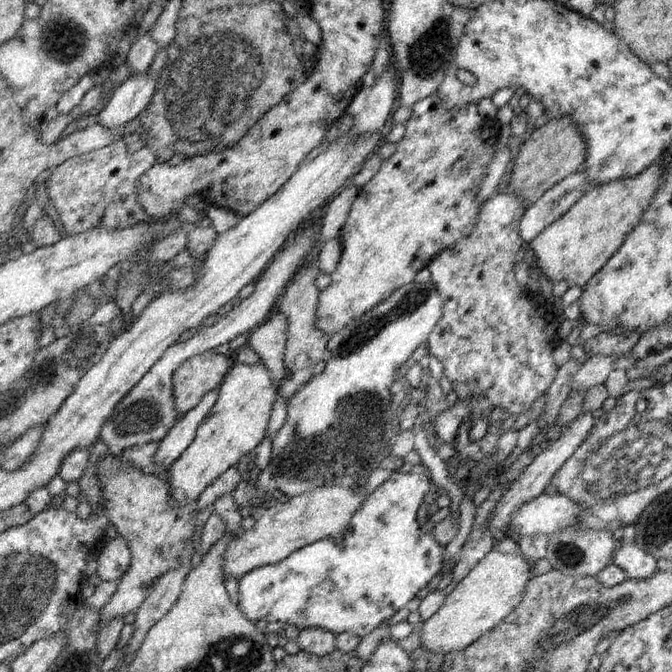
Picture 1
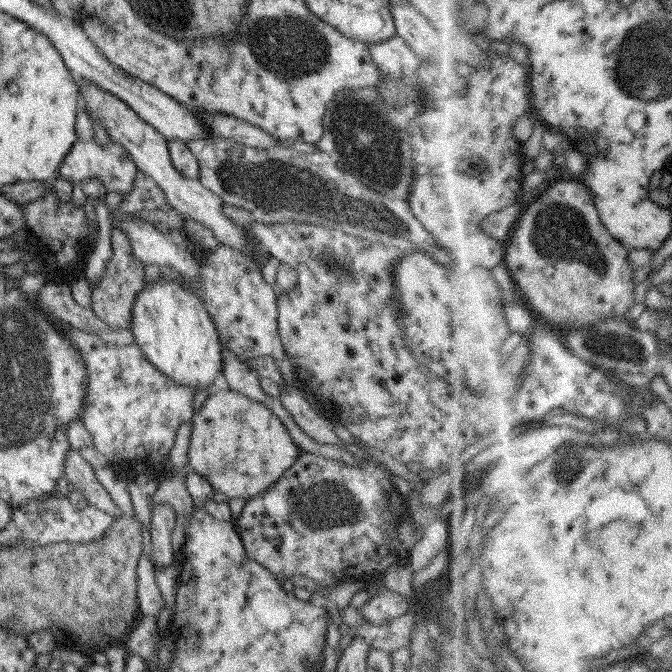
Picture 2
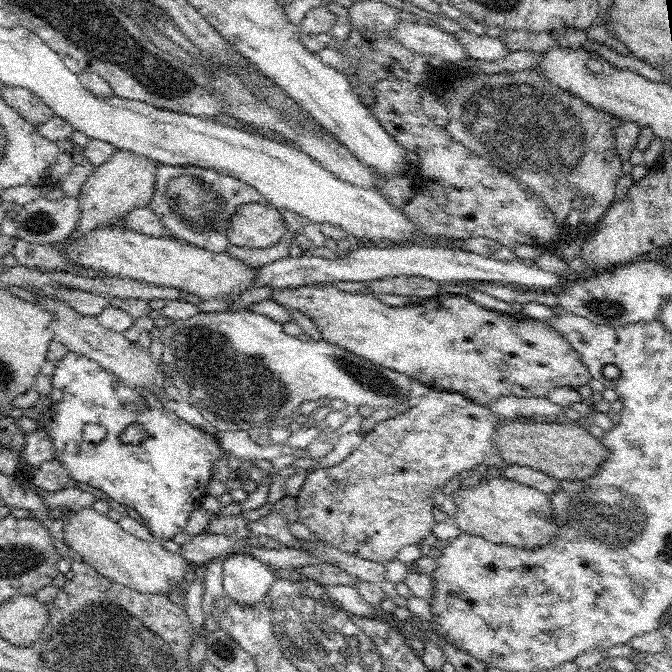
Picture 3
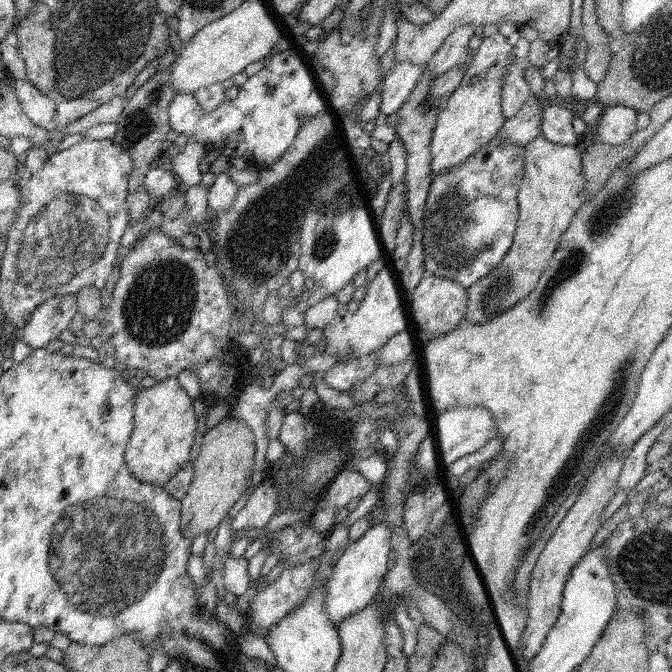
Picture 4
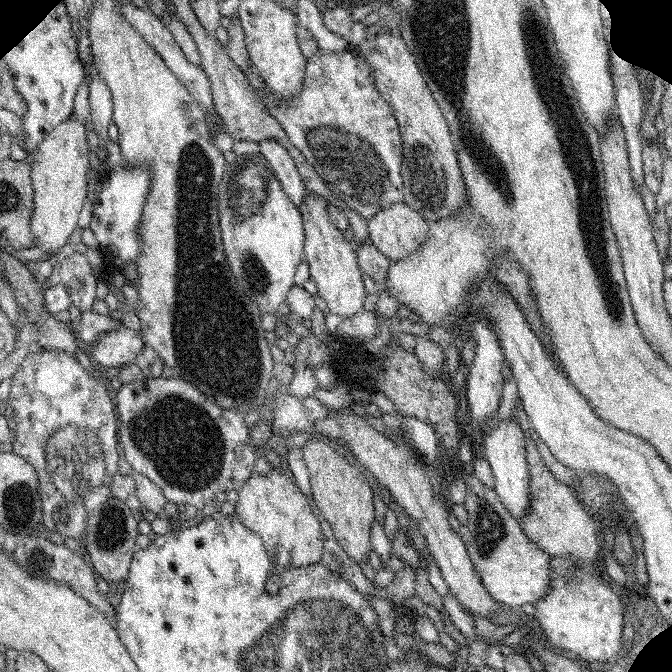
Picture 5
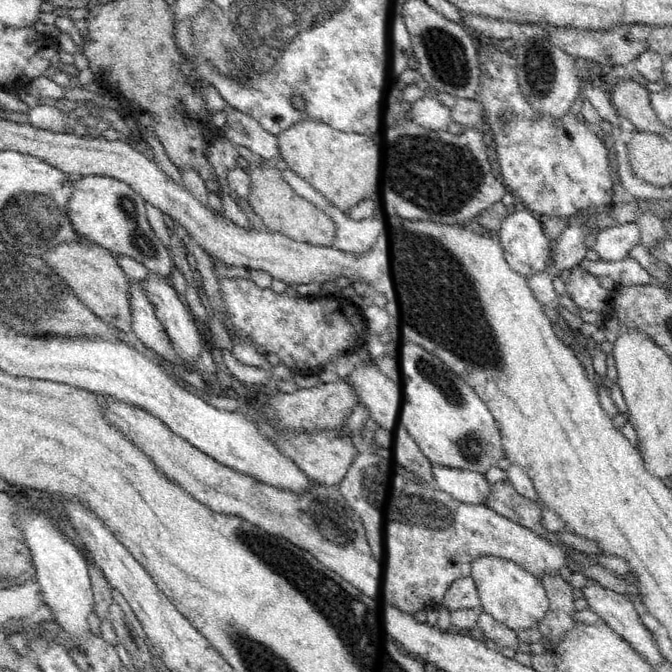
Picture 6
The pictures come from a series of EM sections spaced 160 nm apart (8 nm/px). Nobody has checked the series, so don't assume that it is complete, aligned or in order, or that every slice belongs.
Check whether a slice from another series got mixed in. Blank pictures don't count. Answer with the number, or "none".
2

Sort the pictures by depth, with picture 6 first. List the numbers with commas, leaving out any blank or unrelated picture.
6, 5, 4, 3, 1

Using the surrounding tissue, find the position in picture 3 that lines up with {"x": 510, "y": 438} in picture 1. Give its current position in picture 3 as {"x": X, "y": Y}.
{"x": 312, "y": 536}

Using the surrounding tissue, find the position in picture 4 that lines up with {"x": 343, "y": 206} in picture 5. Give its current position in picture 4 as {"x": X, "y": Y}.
{"x": 417, "y": 256}

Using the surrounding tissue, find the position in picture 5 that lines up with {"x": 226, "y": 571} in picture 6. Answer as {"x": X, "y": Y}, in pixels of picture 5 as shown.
{"x": 541, "y": 171}

